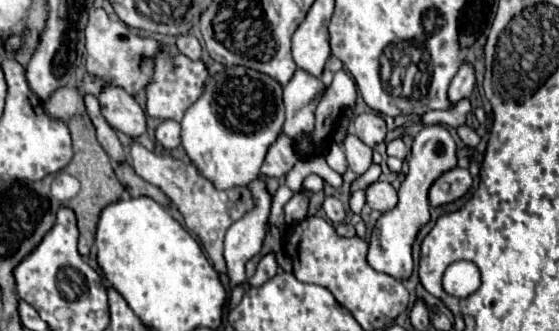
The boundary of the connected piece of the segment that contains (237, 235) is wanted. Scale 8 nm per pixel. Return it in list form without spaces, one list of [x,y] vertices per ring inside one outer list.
[[[257,178],[249,184],[251,196],[253,196],[253,208],[237,220],[225,236],[225,260],[229,268],[231,284],[245,282],[245,264],[249,258],[257,256],[263,246],[263,238],[267,234],[269,226],[269,212],[273,196],[267,190],[265,180]]]

